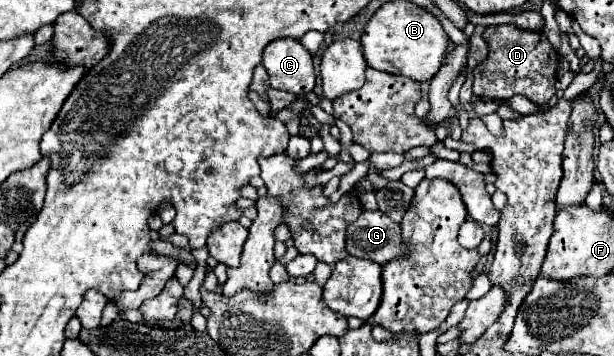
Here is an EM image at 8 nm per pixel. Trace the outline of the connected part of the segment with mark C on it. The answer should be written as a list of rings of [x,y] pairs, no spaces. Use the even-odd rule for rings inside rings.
[[[276,39],[264,49],[262,65],[268,71],[270,87],[306,97],[314,89],[312,55],[296,39]]]

